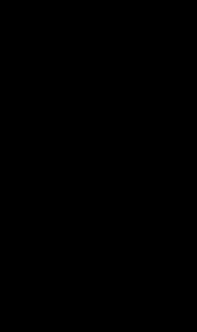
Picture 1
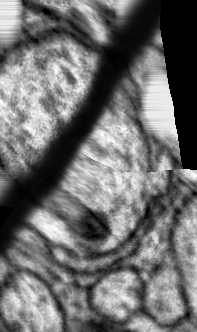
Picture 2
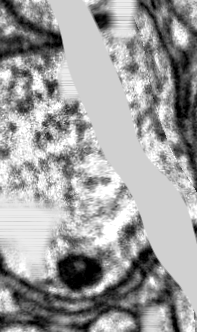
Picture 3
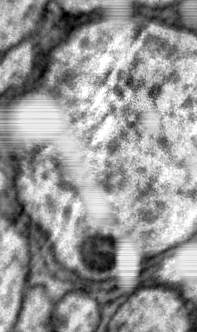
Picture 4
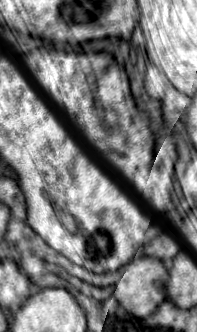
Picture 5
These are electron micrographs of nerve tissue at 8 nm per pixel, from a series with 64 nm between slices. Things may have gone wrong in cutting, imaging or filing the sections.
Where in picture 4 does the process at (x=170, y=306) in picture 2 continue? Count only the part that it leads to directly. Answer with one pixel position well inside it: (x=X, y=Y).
(x=33, y=325)

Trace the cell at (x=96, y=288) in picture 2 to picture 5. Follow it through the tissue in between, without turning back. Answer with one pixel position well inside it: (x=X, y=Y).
(x=139, y=285)

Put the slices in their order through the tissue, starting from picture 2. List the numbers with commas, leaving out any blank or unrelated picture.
2, 5, 3, 4

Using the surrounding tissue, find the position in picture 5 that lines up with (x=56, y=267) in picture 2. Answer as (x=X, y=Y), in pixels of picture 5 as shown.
(x=79, y=281)

